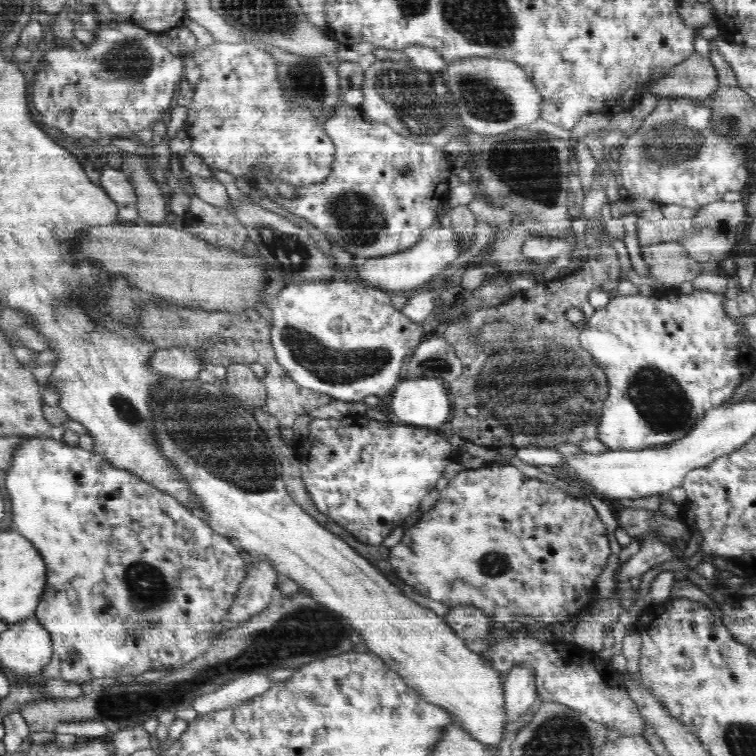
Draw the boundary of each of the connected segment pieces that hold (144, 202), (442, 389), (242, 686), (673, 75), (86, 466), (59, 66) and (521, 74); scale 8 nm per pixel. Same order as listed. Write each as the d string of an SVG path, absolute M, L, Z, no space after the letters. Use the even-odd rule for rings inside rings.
M122 150L121 170L127 176L130 184L134 187L141 224L160 224L170 222L172 215L168 208L168 202L160 185L156 185L154 177L148 171L148 163L144 156L137 153L123 152Z
M418 378L408 381L400 381L390 394L390 408L396 414L399 422L404 425L416 427L430 426L439 428L451 418L451 397L447 383L438 378Z
M250 673L226 682L214 692L198 696L192 701L192 707L198 715L238 706L246 700L260 696L272 688L273 681L269 675Z
M694 53L680 65L676 65L670 73L646 89L651 94L660 94L662 98L694 100L708 99L720 86L717 73L709 57L703 58Z
M31 437L22 442L12 455L10 466L5 473L4 486L8 492L10 504L12 504L14 528L22 536L32 540L32 544L36 546L36 550L46 562L47 584L42 592L42 598L36 606L36 612L34 612L34 617L44 625L44 629L50 632L52 639L52 658L44 666L41 672L42 676L48 680L60 678L82 685L94 678L116 678L120 674L136 677L148 670L178 668L194 658L202 656L211 649L211 646L222 634L226 634L231 629L226 627L218 631L216 628L222 628L222 622L226 620L226 614L228 614L230 606L234 604L236 593L240 591L242 582L248 574L239 548L228 539L216 534L209 528L204 518L197 517L172 495L156 489L154 485L136 477L132 472L116 468L112 463L108 463L108 459L104 459L104 456L98 455L92 450L68 446L68 444L52 438Z
M107 22L93 32L93 43L86 50L57 47L45 52L40 70L32 79L32 106L46 128L56 128L64 136L80 140L98 140L103 136L130 138L144 128L151 128L158 120L169 119L172 98L183 80L186 54L174 56L158 41L155 32L144 30L139 23Z
M464 58L456 60L443 72L443 80L448 88L449 98L456 105L458 118L463 122L468 131L482 135L484 137L493 137L506 134L512 130L521 129L523 126L530 127L534 122L541 119L542 100L540 93L534 86L534 83L526 76L524 69L518 66L514 61L496 58Z

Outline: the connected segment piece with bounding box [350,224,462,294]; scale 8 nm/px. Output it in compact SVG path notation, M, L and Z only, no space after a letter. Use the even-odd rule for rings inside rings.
M434 224L423 231L420 240L404 252L378 256L378 258L360 258L354 256L355 271L350 278L356 282L372 287L380 287L390 292L402 292L410 294L422 284L432 280L433 276L446 270L448 264L462 254L462 247L458 243L458 235L452 227L442 224Z

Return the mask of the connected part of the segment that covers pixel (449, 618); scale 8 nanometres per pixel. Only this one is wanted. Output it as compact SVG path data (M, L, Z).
M458 606L450 608L450 612L443 616L447 625L463 641L482 641L490 630L493 620L476 606Z

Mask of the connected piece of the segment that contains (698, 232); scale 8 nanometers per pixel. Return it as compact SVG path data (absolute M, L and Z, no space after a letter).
M718 199L716 202L707 204L689 219L671 220L662 218L655 222L648 222L638 218L637 233L639 247L642 249L648 244L658 244L658 242L676 241L679 242L691 257L704 262L716 260L722 262L723 259L730 256L730 252L740 249L736 244L738 240L738 230L742 228L744 222L748 222L746 207L742 201L727 202Z

